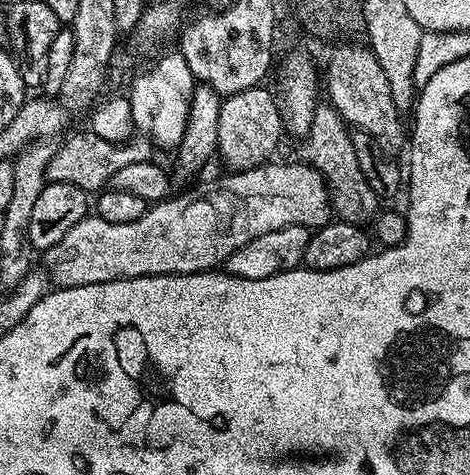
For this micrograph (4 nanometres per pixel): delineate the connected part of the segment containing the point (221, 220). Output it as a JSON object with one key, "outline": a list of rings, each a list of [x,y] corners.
{"outline":[[[308,164],[273,165],[226,173],[226,178],[218,180],[217,190],[198,198],[170,196],[131,224],[107,224],[102,218],[86,216],[59,244],[44,251],[44,273],[61,288],[152,274],[199,274],[220,267],[231,252],[275,228],[326,226],[331,221],[331,203],[321,173]]]}

